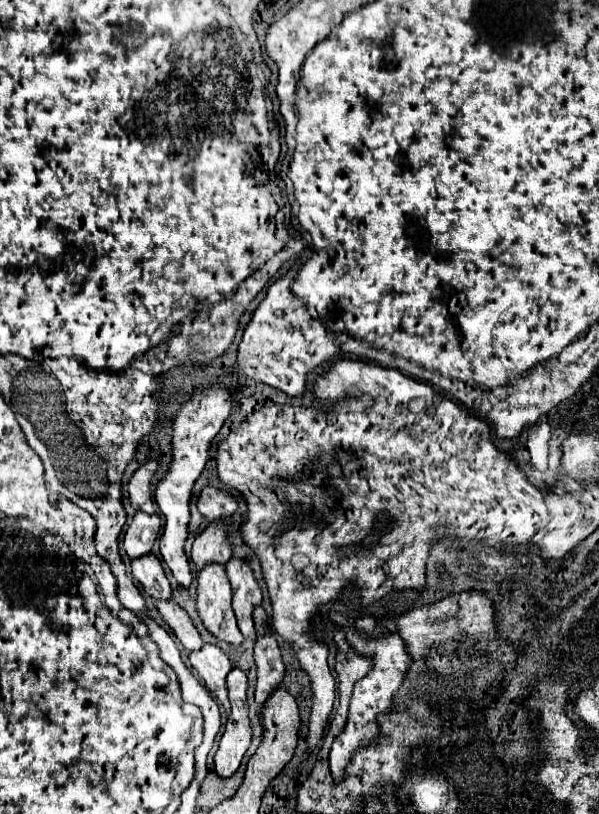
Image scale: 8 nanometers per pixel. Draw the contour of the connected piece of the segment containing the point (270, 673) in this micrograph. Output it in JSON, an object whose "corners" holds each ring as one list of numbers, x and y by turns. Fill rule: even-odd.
{"corners":[[263,624,257,628,257,640,253,648,253,658,257,664,257,684,255,684,255,700,261,706,267,700,267,694,281,682,285,668,281,662,281,650,277,640,261,640,271,636,271,626]]}

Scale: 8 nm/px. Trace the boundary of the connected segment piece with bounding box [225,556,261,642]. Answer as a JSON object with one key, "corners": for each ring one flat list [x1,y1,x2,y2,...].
{"corners":[[231,556,225,564,227,578,233,588,233,612,239,622,239,630,245,634,247,640,255,640,255,628,253,628,253,608,261,604,261,588,257,580,253,578,253,572,245,558]]}

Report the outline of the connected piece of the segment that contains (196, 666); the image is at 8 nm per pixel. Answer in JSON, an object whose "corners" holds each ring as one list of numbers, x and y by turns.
{"corners":[[207,642,201,646,201,650,189,652,189,662,193,670,203,678,209,692,225,706,225,710,229,710,225,674,233,668,233,664,227,658,227,654,219,646]]}

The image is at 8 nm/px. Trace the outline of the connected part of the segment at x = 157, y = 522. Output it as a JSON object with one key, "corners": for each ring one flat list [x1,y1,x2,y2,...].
{"corners":[[137,512,125,532,123,538,123,546,125,552,129,554,129,558,137,558,143,556,147,552,151,552,155,538,159,536,161,530,161,518,159,514,145,514,145,512]]}

